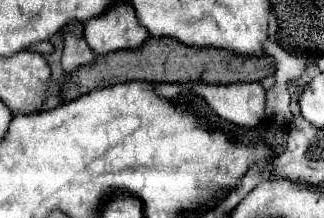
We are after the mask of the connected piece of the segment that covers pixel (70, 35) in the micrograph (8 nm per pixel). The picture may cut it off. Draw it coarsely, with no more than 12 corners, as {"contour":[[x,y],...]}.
{"contour":[[83,24],[65,28],[61,56],[65,72],[91,64],[95,54],[83,38]]}

